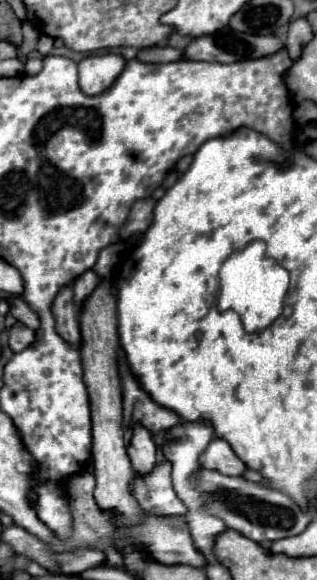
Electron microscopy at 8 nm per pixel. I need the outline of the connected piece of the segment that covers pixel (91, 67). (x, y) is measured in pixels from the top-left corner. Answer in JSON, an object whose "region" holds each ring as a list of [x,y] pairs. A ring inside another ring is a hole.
{"region":[[[92,55],[78,63],[80,89],[86,95],[104,93],[124,69],[124,59],[118,55]]]}

